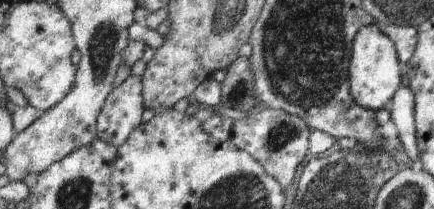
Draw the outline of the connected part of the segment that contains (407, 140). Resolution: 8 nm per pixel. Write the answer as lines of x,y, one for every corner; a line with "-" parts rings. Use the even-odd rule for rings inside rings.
400,86
390,103
386,105
390,111
391,120
398,129
402,142
401,154
405,154
412,161
418,159
418,149
415,129
415,99
409,87

